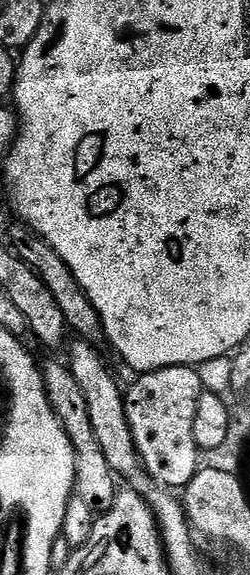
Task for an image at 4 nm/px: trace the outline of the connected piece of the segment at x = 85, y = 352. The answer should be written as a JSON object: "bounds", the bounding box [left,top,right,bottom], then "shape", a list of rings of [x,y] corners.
{"bounds":[69,340,145,484],"shape":[[[75,340],[70,343],[70,346],[71,359],[69,359],[69,365],[73,376],[77,376],[77,384],[81,384],[81,392],[85,395],[85,401],[89,407],[89,417],[93,419],[93,432],[101,444],[101,452],[105,452],[105,460],[109,460],[109,468],[113,468],[120,479],[126,480],[128,478],[131,481],[128,483],[139,484],[135,482],[144,481],[145,471],[140,463],[137,448],[133,444],[133,432],[129,428],[129,420],[127,419],[124,387],[122,385],[119,387],[118,380],[107,371],[106,360],[95,351],[98,349],[92,343]]]}

